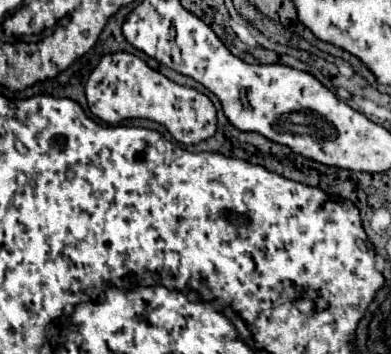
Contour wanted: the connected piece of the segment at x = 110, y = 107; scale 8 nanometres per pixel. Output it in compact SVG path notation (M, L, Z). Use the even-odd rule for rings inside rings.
M116 52L104 55L89 76L86 102L90 112L108 124L128 118L148 118L166 126L166 130L170 130L170 134L182 144L198 144L216 132L216 108L208 96L170 82L134 54Z

